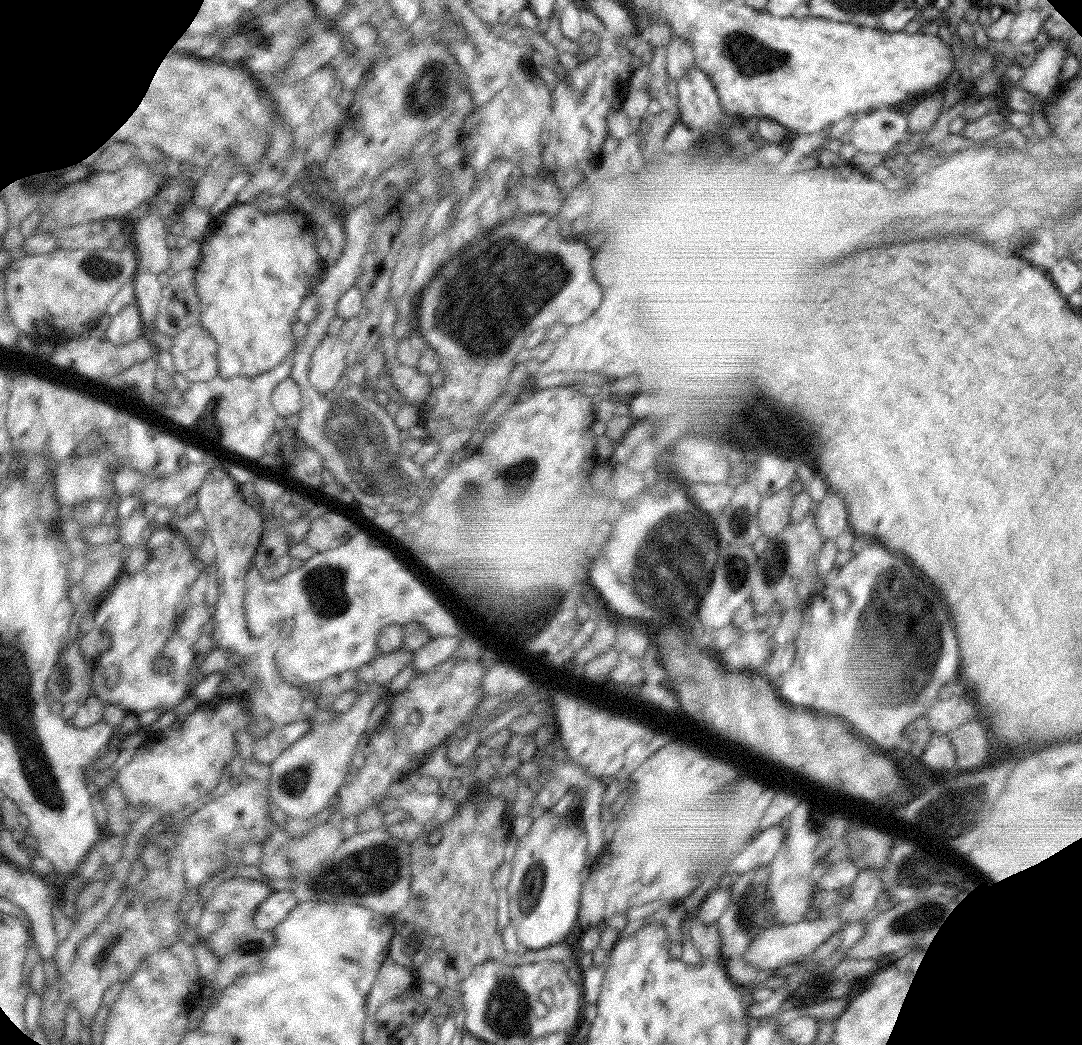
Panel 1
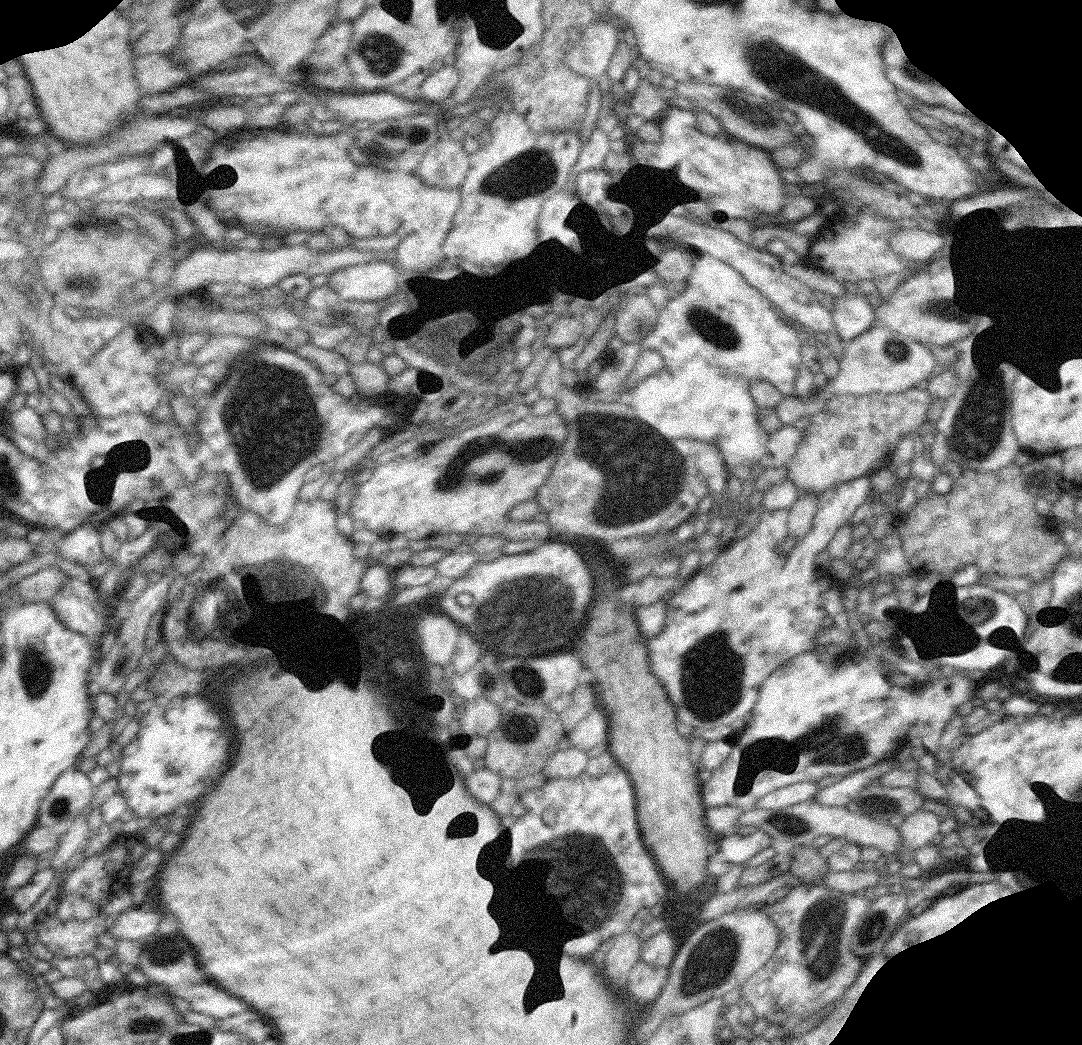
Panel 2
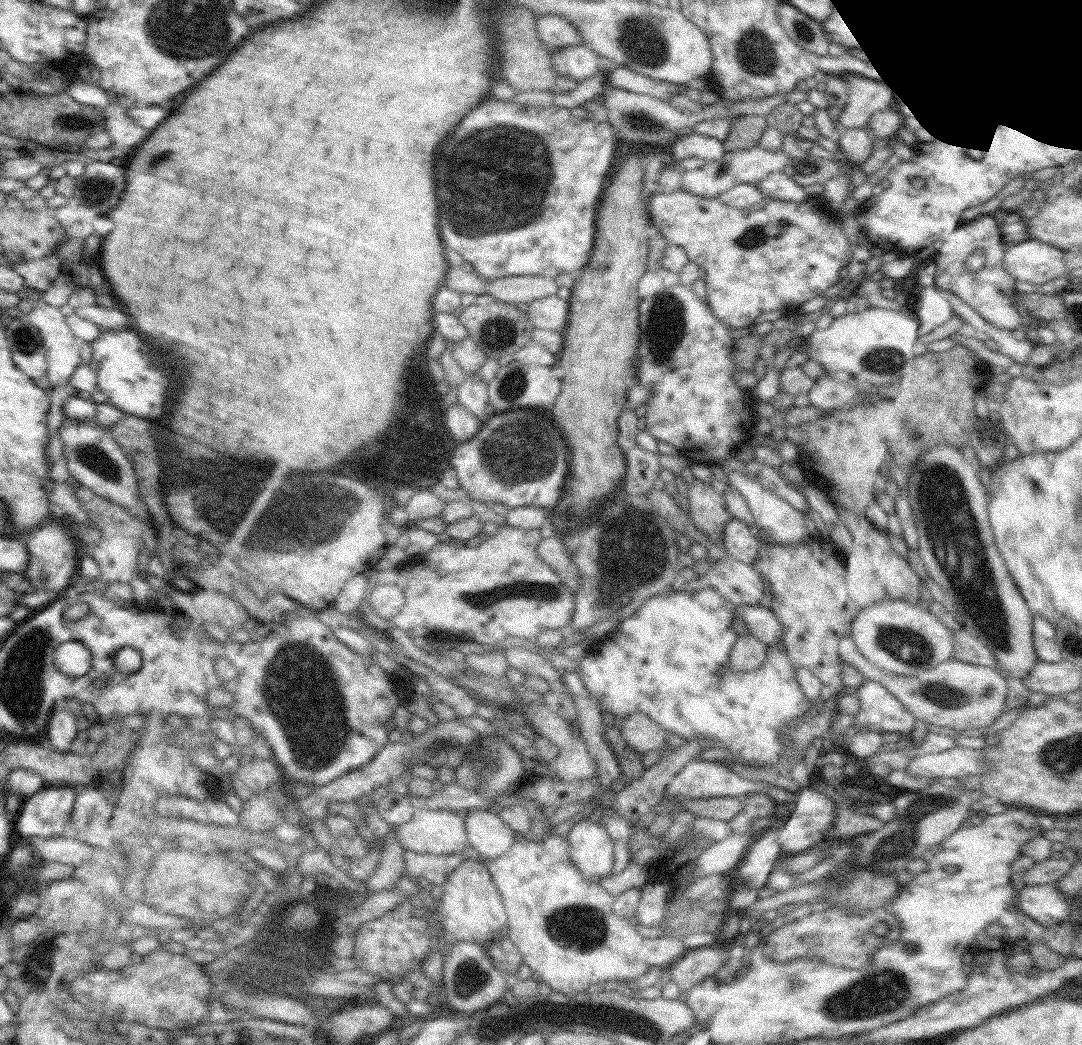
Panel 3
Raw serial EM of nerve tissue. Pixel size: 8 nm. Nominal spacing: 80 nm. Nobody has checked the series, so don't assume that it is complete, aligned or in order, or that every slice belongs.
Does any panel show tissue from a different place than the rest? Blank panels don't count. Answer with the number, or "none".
none

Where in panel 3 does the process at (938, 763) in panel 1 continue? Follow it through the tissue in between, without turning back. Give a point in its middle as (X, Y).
(579, 61)

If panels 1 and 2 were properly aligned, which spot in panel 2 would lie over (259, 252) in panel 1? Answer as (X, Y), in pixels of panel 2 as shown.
(263, 182)

